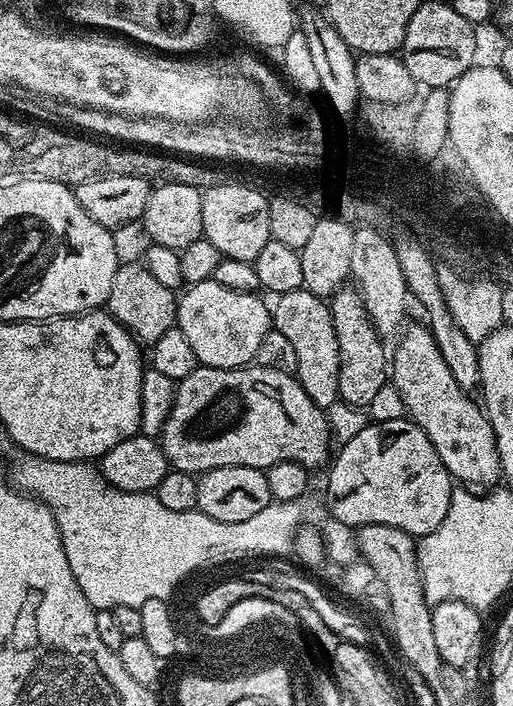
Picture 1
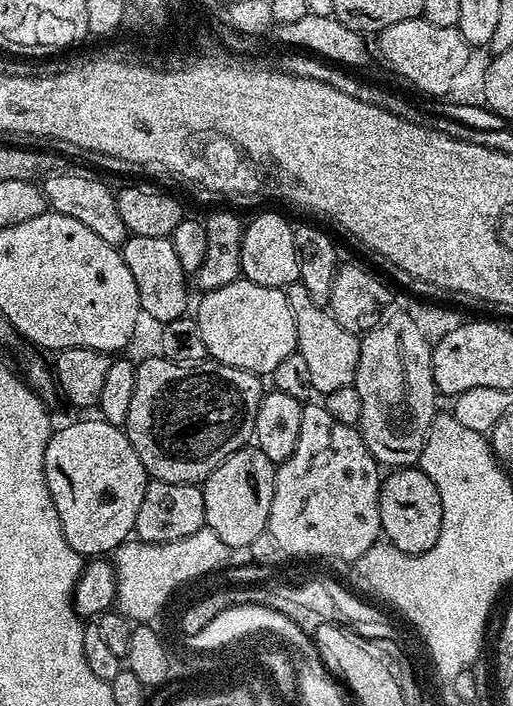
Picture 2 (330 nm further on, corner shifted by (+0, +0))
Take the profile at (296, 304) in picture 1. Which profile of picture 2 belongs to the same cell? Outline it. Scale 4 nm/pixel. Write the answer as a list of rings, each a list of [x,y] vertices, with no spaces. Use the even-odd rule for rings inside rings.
[[[297,282],[291,284],[286,291],[290,306],[294,310],[296,351],[302,354],[302,358],[308,364],[313,393],[327,394],[334,390],[353,387],[360,357],[360,337],[350,334],[350,330],[342,330],[342,326],[334,322],[327,307],[312,301],[306,286]]]

